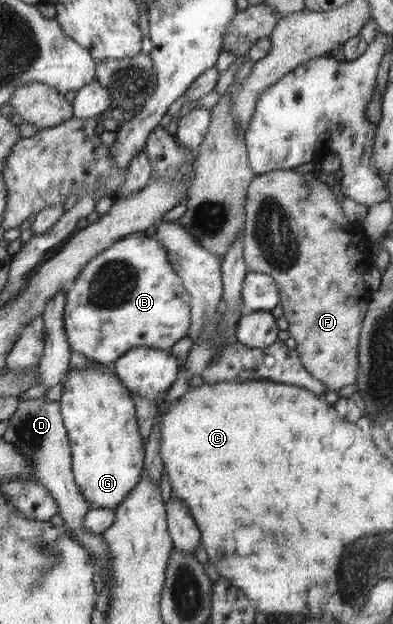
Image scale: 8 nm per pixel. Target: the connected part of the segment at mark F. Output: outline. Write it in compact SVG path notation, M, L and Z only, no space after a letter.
M280 170L271 171L261 175L255 175L249 188L247 189L247 200L245 203L246 219L244 227L242 228L242 242L243 242L243 258L249 271L269 274L277 280L281 292L281 306L283 306L283 316L288 322L288 331L291 341L295 343L297 351L300 352L301 361L305 368L312 373L315 379L321 381L327 387L327 391L334 390L339 392L344 386L354 384L357 380L359 360L358 360L358 342L360 332L362 329L362 322L368 308L369 298L371 298L371 292L367 290L365 282L363 282L363 272L367 273L367 266L371 266L372 260L371 242L366 234L357 234L357 230L362 230L360 222L353 224L349 222L349 218L345 216L341 204L337 202L337 196L335 192L325 184L321 182L321 175L316 176L316 173L310 172L301 174L292 170Z

